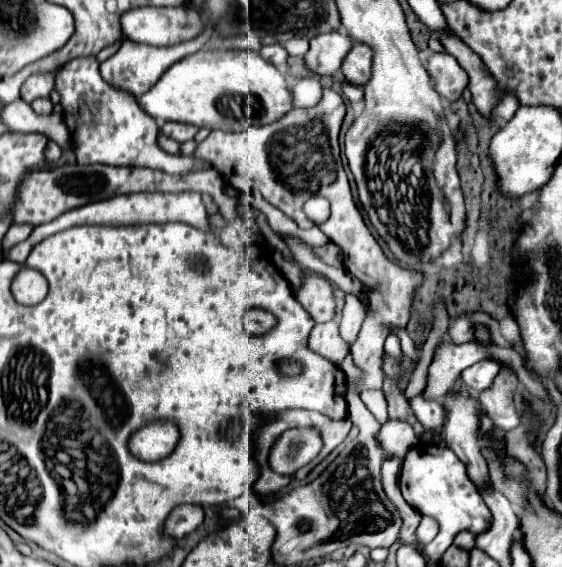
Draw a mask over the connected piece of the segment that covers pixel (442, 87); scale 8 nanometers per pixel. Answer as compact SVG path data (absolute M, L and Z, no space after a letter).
M444 52L428 58L428 74L436 92L448 102L456 102L462 96L462 90L468 86L468 74L452 56Z

